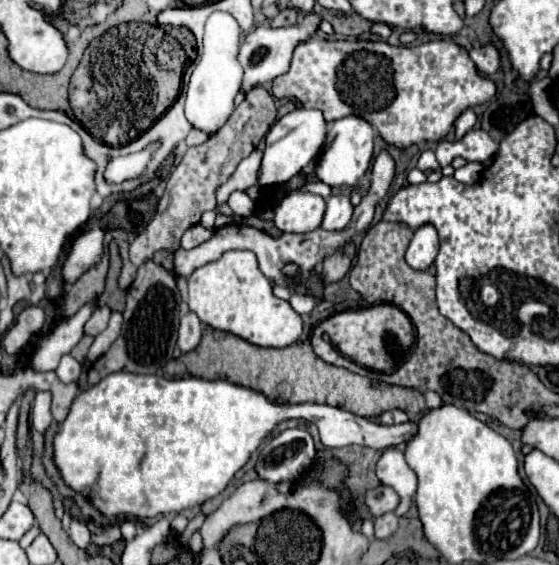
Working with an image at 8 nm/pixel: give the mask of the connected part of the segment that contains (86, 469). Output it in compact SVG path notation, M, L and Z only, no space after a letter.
M114 372L76 396L68 418L54 438L54 462L70 488L82 492L92 502L96 502L96 498L108 502L94 504L106 516L128 514L134 518L152 518L158 514L178 514L222 494L234 474L250 460L262 440L270 436L282 420L304 420L316 424L326 448L360 444L384 450L410 440L412 432L416 432L414 422L384 426L328 404L282 404L270 400L258 390L238 386L228 380L166 380L156 375Z

